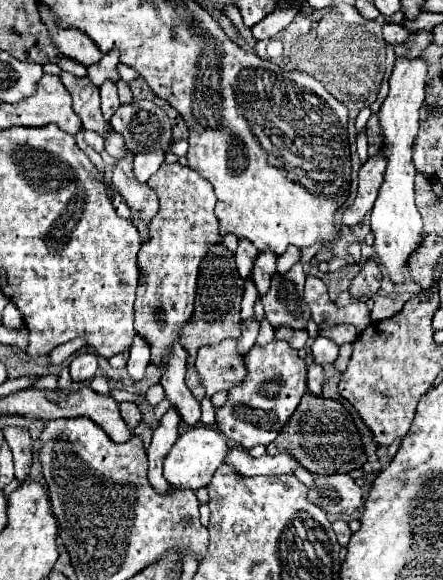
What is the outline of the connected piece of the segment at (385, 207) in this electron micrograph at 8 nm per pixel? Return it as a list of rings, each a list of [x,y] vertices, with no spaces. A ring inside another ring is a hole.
[[[397,59],[389,77],[389,95],[379,109],[381,151],[387,159],[387,167],[377,201],[371,209],[371,229],[375,233],[375,253],[379,255],[381,265],[389,271],[393,283],[403,283],[403,269],[407,269],[407,259],[423,239],[423,221],[413,201],[415,165],[411,159],[411,147],[419,131],[419,107],[425,99],[425,81],[427,63],[423,59]]]

